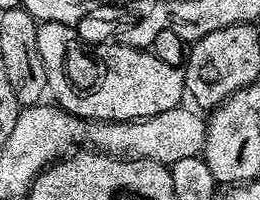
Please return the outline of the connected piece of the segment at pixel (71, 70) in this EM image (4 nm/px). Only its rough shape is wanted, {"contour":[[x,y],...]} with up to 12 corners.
{"contour":[[42,21],[54,103],[144,120],[185,100],[183,68],[127,44],[86,48]]}

